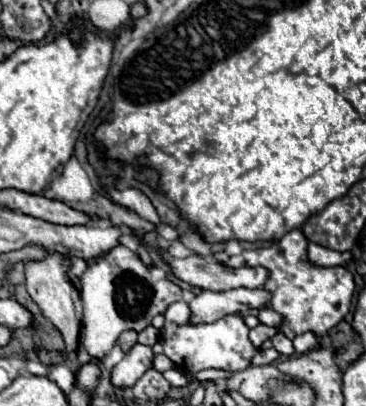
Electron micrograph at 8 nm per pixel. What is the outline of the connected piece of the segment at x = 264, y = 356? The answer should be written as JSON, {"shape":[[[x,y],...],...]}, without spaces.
{"shape":[[[271,347],[271,349],[261,349],[255,357],[253,357],[253,365],[269,365],[269,363],[273,363],[273,361],[277,361],[281,355],[279,355],[279,351],[275,349],[275,347]]]}

